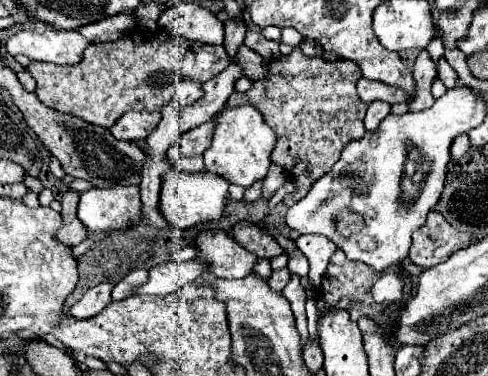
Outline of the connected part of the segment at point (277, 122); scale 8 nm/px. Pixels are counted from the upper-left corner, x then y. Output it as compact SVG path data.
M299 48L283 56L279 62L267 64L269 74L265 80L257 80L251 90L235 92L227 104L251 102L263 112L265 122L277 134L271 160L295 178L297 192L289 194L283 204L289 208L305 196L311 184L327 174L339 160L343 146L365 134L363 118L367 104L357 96L357 80L361 78L359 66L349 60L325 60L321 56L305 56Z

